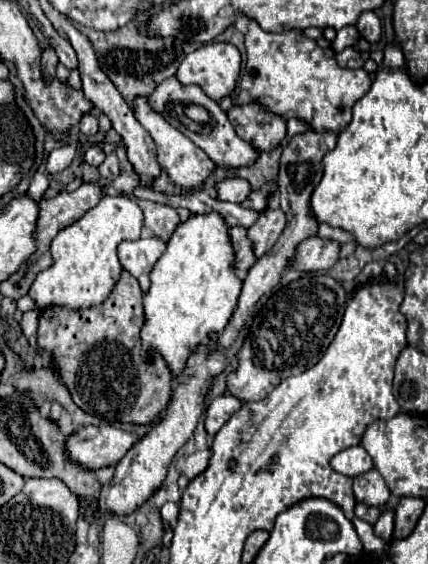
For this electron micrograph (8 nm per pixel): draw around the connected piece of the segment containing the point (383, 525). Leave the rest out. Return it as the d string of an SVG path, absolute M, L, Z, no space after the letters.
M387 509L379 515L377 523L373 525L373 533L377 537L381 537L383 541L391 541L391 535L393 535L393 511Z

